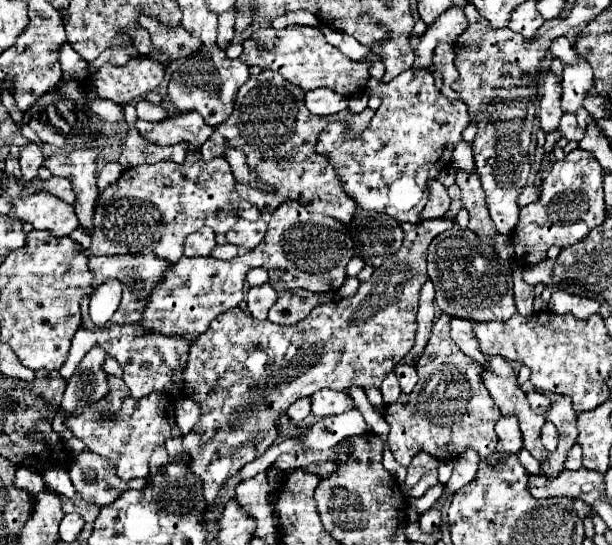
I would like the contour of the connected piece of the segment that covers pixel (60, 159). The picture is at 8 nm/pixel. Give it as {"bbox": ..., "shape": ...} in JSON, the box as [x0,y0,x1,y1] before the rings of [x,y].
{"bbox":[45,150,97,234],"shape":[[[73,150],[67,156],[51,156],[45,160],[45,168],[51,170],[53,176],[67,178],[73,186],[75,192],[75,212],[79,216],[79,228],[83,228],[87,234],[93,234],[93,210],[97,204],[97,182],[95,182],[95,172],[97,172],[97,150]]]}

